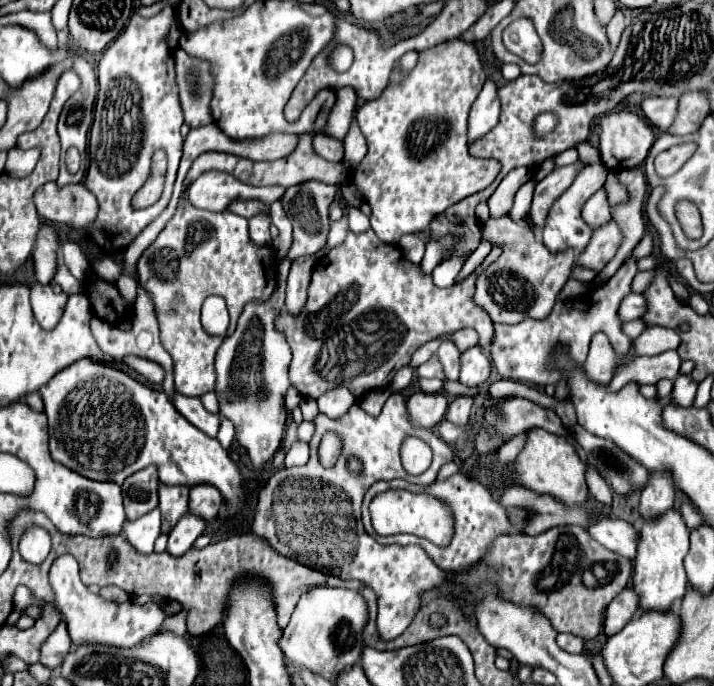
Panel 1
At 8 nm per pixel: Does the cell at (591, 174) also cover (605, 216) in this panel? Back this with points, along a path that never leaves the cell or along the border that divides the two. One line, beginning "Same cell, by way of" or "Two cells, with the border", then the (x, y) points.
Two cells, with the border (592, 231), (583, 220), (582, 209), (595, 192), (604, 189)

